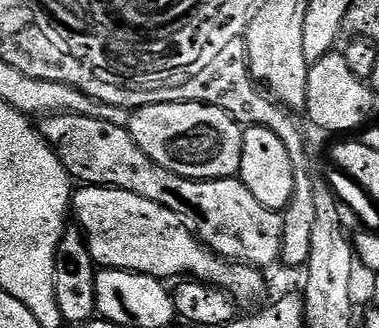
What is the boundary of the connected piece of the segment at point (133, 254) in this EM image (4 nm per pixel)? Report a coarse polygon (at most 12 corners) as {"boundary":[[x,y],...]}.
{"boundary":[[82,185],[72,217],[95,266],[193,279],[235,300],[261,268],[203,245],[168,207]]}

